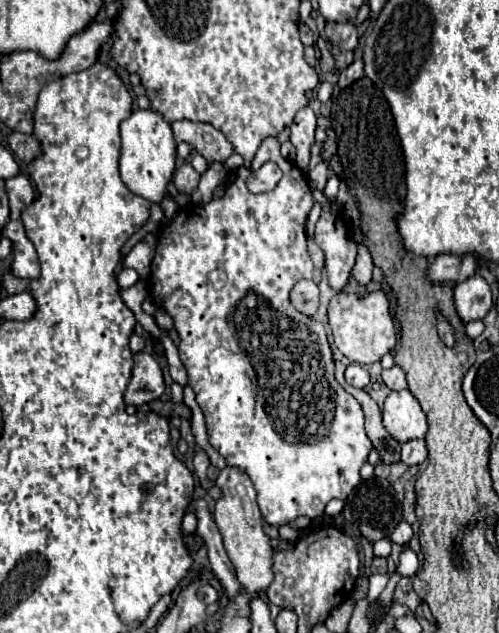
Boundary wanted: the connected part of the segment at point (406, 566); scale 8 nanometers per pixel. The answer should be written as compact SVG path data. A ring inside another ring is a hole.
M404 544L404 546L402 546L402 552L400 552L398 572L400 572L402 576L414 576L416 570L418 570L418 556L416 556L416 552L414 552L408 544Z

